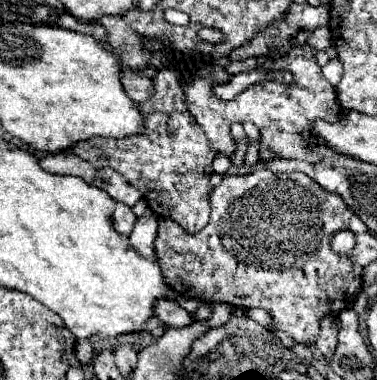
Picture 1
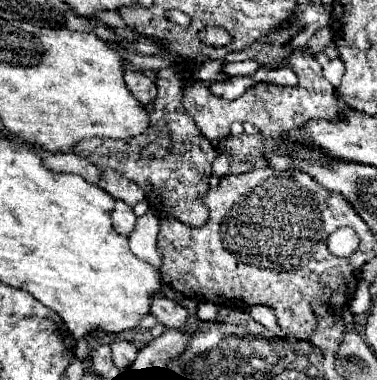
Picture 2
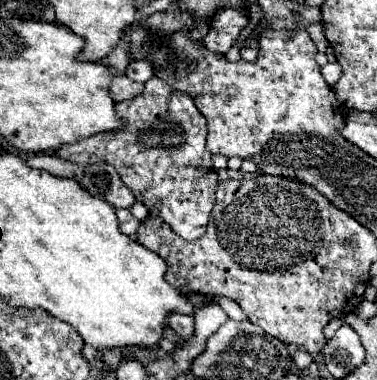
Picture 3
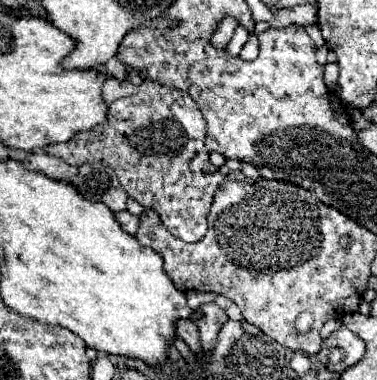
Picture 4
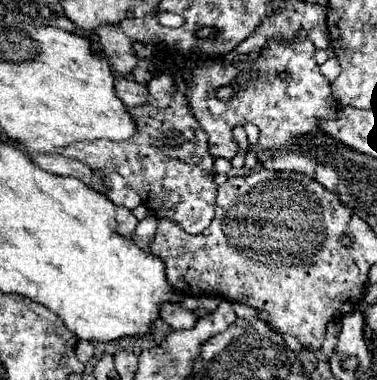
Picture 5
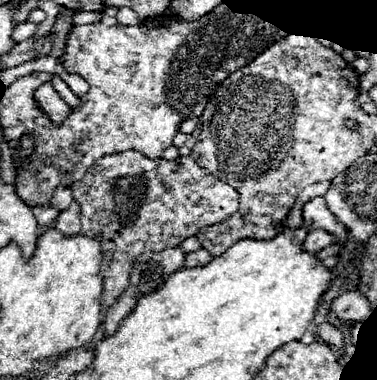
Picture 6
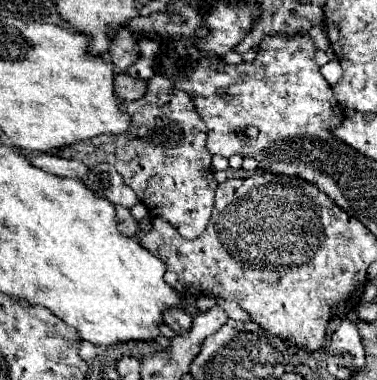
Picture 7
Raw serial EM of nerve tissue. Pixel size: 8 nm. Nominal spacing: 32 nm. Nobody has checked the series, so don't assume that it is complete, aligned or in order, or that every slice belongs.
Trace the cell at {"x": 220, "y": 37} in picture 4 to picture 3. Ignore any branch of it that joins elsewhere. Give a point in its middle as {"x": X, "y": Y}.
{"x": 225, "y": 27}

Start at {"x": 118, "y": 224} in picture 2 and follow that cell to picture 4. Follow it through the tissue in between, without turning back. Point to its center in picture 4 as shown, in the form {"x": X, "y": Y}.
{"x": 129, "y": 223}

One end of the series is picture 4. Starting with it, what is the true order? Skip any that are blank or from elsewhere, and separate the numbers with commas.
4, 6, 3, 7, 5, 1, 2

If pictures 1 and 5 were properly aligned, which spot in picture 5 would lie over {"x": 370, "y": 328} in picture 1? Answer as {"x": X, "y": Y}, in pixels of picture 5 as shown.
{"x": 372, "y": 330}

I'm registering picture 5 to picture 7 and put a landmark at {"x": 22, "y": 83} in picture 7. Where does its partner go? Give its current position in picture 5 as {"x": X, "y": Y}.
{"x": 24, "y": 82}

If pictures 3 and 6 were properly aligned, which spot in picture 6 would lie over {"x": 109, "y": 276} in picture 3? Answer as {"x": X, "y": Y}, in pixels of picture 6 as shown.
{"x": 242, "y": 294}

